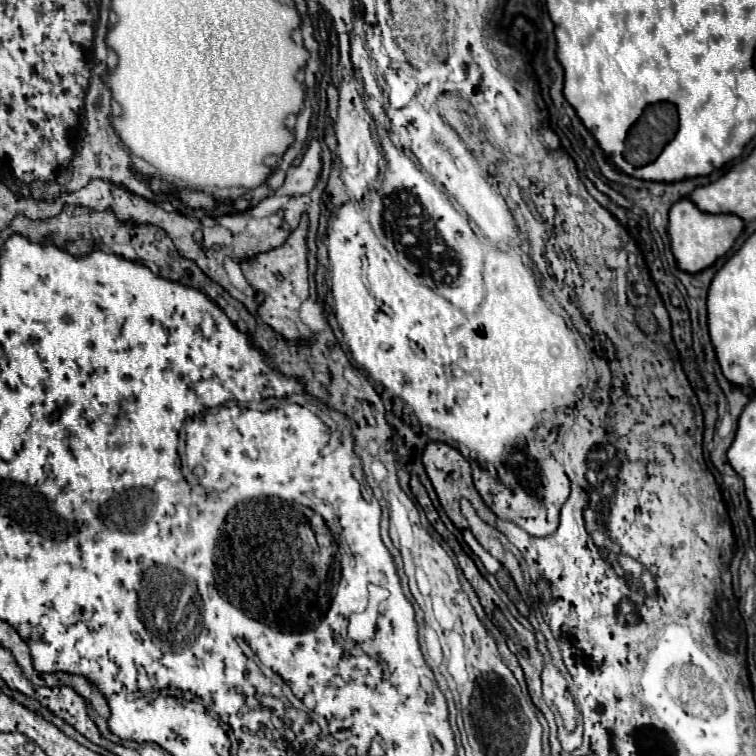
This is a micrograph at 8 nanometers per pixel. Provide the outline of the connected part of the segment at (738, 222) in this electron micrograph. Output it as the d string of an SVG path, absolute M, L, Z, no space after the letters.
M691 199L677 201L669 211L669 235L671 235L671 249L679 263L679 267L687 273L697 273L711 267L721 255L725 255L735 239L739 237L745 221L733 213L705 213L701 211Z

